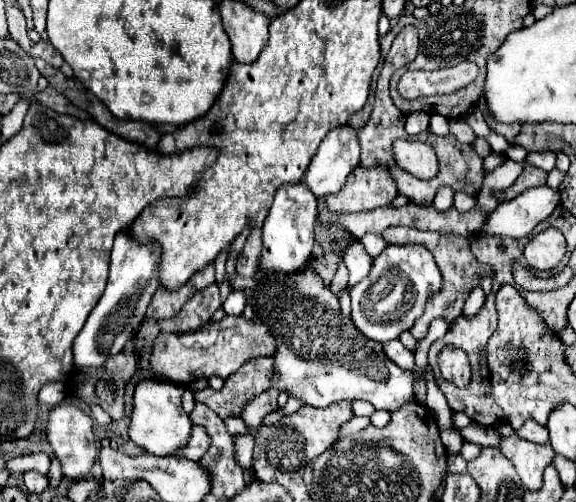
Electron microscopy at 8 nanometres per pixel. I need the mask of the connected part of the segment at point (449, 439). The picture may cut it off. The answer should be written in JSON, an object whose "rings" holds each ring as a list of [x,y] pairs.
{"rings":[[[456,430],[442,432],[440,436],[442,436],[442,444],[446,446],[446,452],[448,452],[450,456],[454,456],[454,454],[458,454],[458,452],[460,452],[460,448],[462,448],[464,440],[462,440],[462,436],[460,436]]]}

